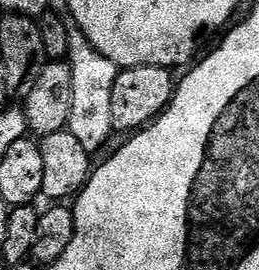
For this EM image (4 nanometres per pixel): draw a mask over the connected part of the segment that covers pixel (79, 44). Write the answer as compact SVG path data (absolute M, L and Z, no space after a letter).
M67 21L69 31L69 51L66 60L73 71L73 111L69 115L67 128L81 142L81 147L92 155L113 137L113 83L119 74L119 66L105 59L93 43L81 31L76 21Z

